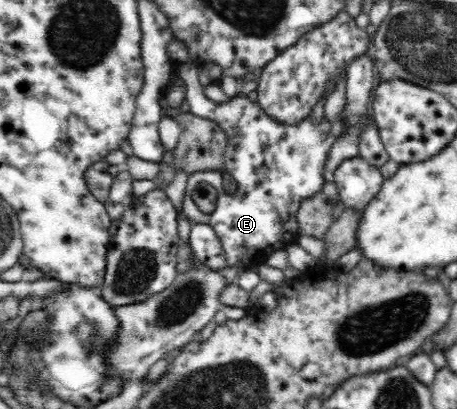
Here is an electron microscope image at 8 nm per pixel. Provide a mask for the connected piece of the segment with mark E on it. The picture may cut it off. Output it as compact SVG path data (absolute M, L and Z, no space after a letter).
M190 61L179 66L177 75L187 87L189 112L216 122L227 137L223 170L191 173L180 213L193 224L208 224L215 231L223 253L227 255L227 269L259 266L267 257L277 250L284 250L299 237L297 210L304 198L311 198L323 190L326 183L323 168L327 154L335 140L343 134L343 121L339 119L332 122L324 118L317 123L305 118L297 125L286 125L273 120L263 112L257 101L253 102L247 96L238 94L226 102L209 99L203 91L204 86L199 83L197 66Z

